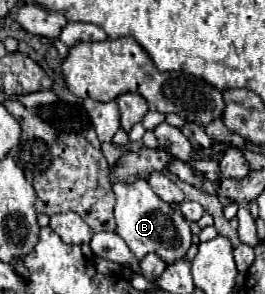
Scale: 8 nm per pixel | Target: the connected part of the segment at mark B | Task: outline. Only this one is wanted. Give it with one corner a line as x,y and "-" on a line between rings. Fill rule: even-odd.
136,181
136,183
114,183
112,185
116,195
116,233
126,241
130,251
142,259
148,253
156,253
162,257
166,265
170,261
180,261
186,257
190,245
192,245
192,231
190,223
184,219
184,215
174,209
170,203
162,201
148,185
148,181

